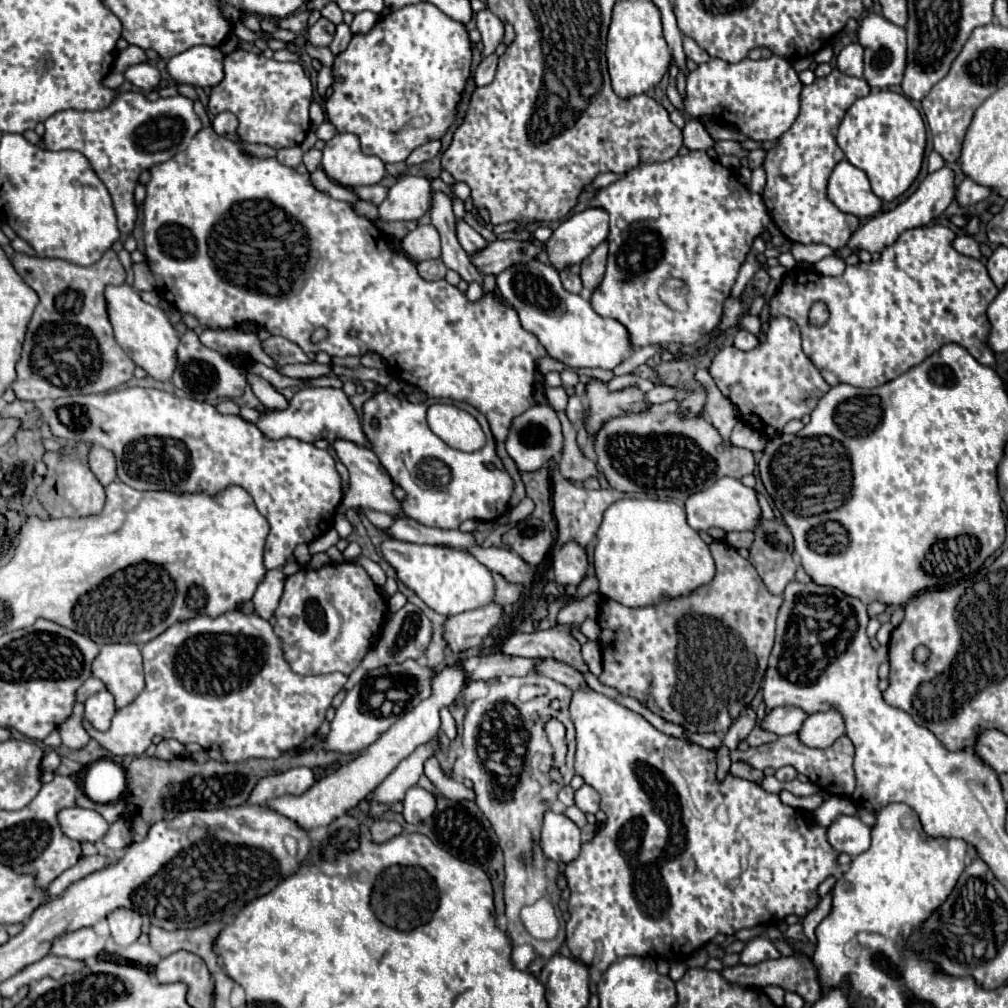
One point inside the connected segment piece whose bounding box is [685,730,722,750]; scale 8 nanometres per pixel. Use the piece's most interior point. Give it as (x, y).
(710, 741)

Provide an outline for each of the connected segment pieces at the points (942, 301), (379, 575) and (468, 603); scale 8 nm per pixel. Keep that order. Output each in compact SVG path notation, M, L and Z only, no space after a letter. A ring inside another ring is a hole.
M944 225L910 229L902 233L900 239L880 255L880 259L860 263L858 267L846 267L840 277L824 277L810 269L794 267L786 273L778 295L770 303L772 315L784 315L796 321L802 335L802 349L816 369L820 369L820 375L828 385L848 383L856 387L876 387L888 383L910 367L922 363L946 343L958 343L982 365L992 365L994 353L986 347L990 327L986 309L998 295L998 289L978 259L966 257L952 247L954 239L956 231ZM814 301L826 303L830 311L830 317L822 327L812 327L808 319Z
M361 555L355 562L367 571L367 573L372 577L372 580L378 587L382 587L384 583L386 582L386 574L382 570L382 568L369 558L366 558L365 556Z
M386 539L382 543L382 553L384 559L396 569L398 579L436 613L450 617L494 603L496 587L492 571L488 571L480 561L476 561L476 557L472 557L472 553L468 551Z

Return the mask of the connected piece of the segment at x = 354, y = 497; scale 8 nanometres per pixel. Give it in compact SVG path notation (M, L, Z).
M336 441L332 445L340 457L340 461L346 465L348 473L350 473L350 491L344 495L342 499L342 505L339 506L337 512L345 514L347 509L345 507L362 507L362 509L372 509L372 511L382 511L382 513L388 513L392 517L396 515L404 515L402 513L402 505L400 501L394 497L394 481L392 477L388 475L388 471L382 467L382 463L378 461L376 453L374 451L368 451L360 445L354 445L350 441Z

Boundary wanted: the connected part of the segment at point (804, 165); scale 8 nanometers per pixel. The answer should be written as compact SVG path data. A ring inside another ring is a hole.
M834 68L827 77L816 78L812 84L804 85L802 88L800 112L794 125L776 141L776 145L772 149L766 151L764 169L766 169L768 181L764 187L764 203L770 211L774 225L790 241L804 243L804 245L820 243L820 245L828 245L834 251L838 251L848 241L848 237L860 227L860 219L856 215L842 213L840 209L836 209L836 205L832 205L832 201L828 199L828 193L826 193L826 185L828 185L828 177L830 177L832 169L844 158L842 150L836 143L838 125L852 103L868 93L870 93L870 87L864 78L848 76L837 68Z

